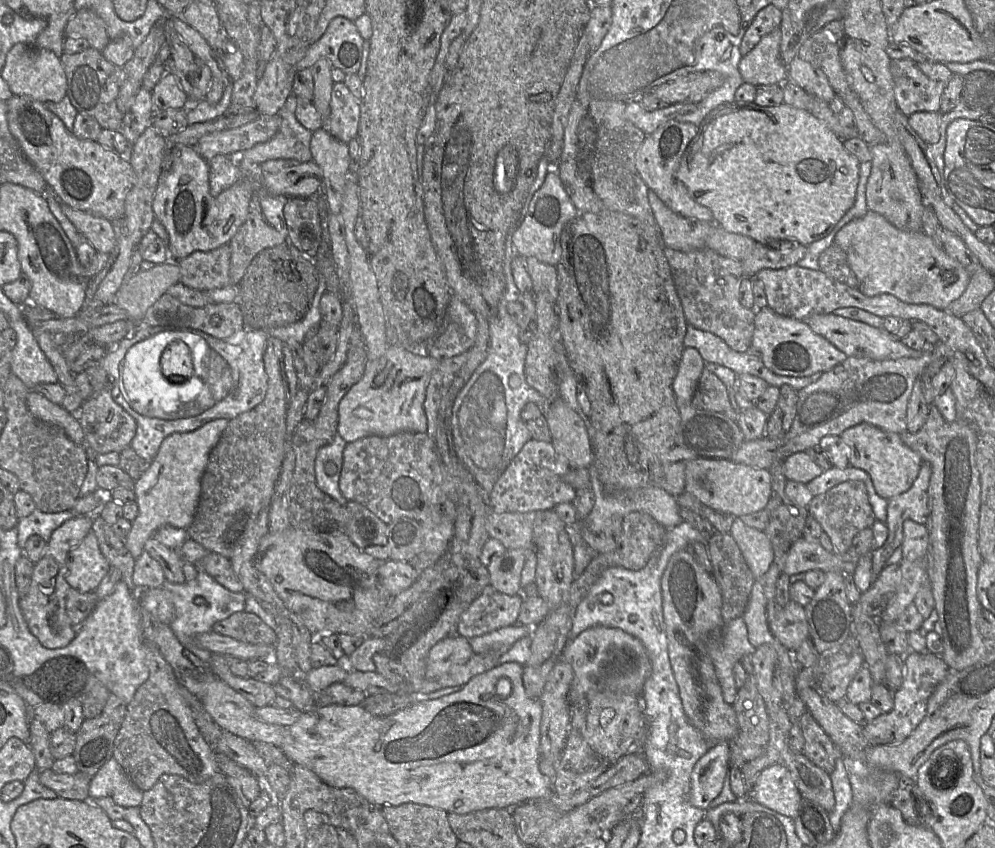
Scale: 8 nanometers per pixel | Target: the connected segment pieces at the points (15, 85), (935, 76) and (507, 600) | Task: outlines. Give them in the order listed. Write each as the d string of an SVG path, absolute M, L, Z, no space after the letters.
M17 43L10 49L1 76L13 95L41 102L59 102L66 96L67 78L60 58L52 51L36 48L32 44Z
M912 59L891 60L890 71L898 109L907 117L915 112L939 112L941 96L953 73L940 62L918 62Z
M489 585L461 615L456 634L470 639L519 624L522 603L521 594L507 595Z

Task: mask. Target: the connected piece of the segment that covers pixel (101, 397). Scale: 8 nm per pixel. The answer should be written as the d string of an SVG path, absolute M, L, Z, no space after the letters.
M109 376L109 386L83 401L76 414L84 431L89 460L93 460L97 454L120 453L126 447L130 447L136 434L137 423L135 419L114 401L110 391L111 379Z

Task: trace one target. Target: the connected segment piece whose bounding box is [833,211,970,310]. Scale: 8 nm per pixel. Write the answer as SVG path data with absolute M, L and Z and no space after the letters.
M867 211L863 217L839 229L833 243L846 253L849 267L859 282L858 290L869 297L890 294L907 304L926 304L948 310L970 282L967 271L923 231L899 230L873 211Z

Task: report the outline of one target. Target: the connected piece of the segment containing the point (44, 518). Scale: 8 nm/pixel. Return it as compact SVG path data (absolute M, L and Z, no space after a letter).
M36 508L27 517L19 519L17 528L20 548L24 550L27 540L32 535L38 535L48 542L52 533L57 528L75 516L77 514L72 510L58 513L45 513Z

